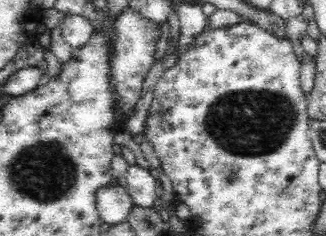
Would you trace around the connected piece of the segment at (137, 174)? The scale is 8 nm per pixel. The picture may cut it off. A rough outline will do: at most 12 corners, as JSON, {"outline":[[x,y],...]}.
{"outline":[[137,164],[127,169],[125,188],[133,203],[153,210],[157,181]]}

